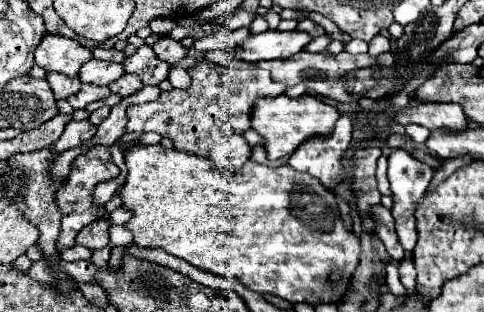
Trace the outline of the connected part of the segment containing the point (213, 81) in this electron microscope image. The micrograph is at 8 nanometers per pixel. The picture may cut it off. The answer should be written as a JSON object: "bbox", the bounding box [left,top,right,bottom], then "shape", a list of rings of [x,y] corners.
{"bbox":[126,61,286,157],"shape":[[[196,61],[188,73],[192,79],[188,89],[162,91],[152,103],[130,105],[126,131],[158,131],[162,137],[172,139],[176,149],[208,157],[220,131],[244,133],[250,129],[250,109],[258,97],[274,97],[286,91],[286,87],[272,81],[264,69],[230,69],[210,61]]]}

